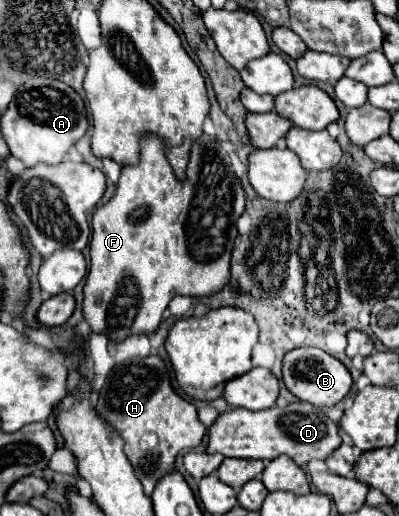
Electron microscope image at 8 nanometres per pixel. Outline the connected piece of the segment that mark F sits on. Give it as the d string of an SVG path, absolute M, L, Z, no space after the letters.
M206 134L200 136L200 140L196 140L192 144L192 152L190 152L190 164L188 164L188 178L186 182L180 182L176 180L174 172L172 172L172 166L168 164L166 156L164 156L164 148L162 148L162 142L158 138L144 138L142 142L142 150L140 150L140 162L136 166L126 166L122 168L122 174L120 174L120 182L118 182L118 188L116 188L116 194L114 198L96 208L94 216L92 216L92 240L90 240L90 272L88 272L88 278L86 278L86 286L84 286L84 320L88 322L90 330L94 334L104 334L108 336L112 342L122 342L126 340L128 336L134 336L134 334L150 334L154 332L158 326L160 326L160 320L162 320L162 312L168 308L170 300L174 296L210 296L210 294L216 294L220 292L228 280L230 280L230 252L232 252L232 246L234 246L234 240L238 236L238 230L236 230L236 220L238 216L244 212L244 190L242 186L238 184L238 180L232 180L226 176L226 162L220 158L218 154L220 150L220 142L218 140L212 140L208 138Z

